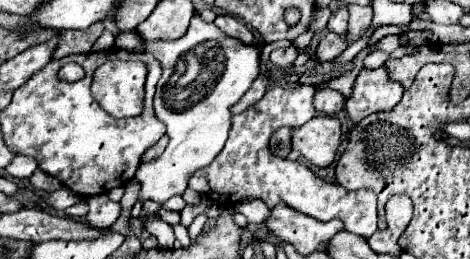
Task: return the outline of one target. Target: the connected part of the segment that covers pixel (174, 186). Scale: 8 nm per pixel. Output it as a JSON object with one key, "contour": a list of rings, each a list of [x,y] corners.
{"contour":[[[200,16],[192,18],[188,32],[182,38],[146,42],[146,52],[154,54],[162,64],[154,110],[158,120],[166,124],[170,142],[162,156],[136,170],[136,178],[142,186],[138,202],[144,204],[146,200],[154,200],[164,204],[168,198],[184,194],[190,176],[208,166],[224,148],[232,126],[230,108],[250,90],[260,74],[260,56],[258,46],[246,46],[244,42],[226,36],[216,24],[204,22]]]}

